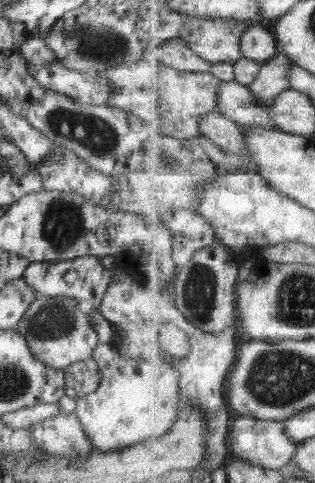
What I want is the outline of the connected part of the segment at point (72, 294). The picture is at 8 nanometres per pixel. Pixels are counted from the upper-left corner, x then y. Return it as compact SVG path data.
M84 256L76 259L55 261L54 263L31 262L24 271L22 279L39 297L63 296L77 299L82 305L98 308L102 296L106 293L108 284L112 283L111 270L104 269L101 257Z

